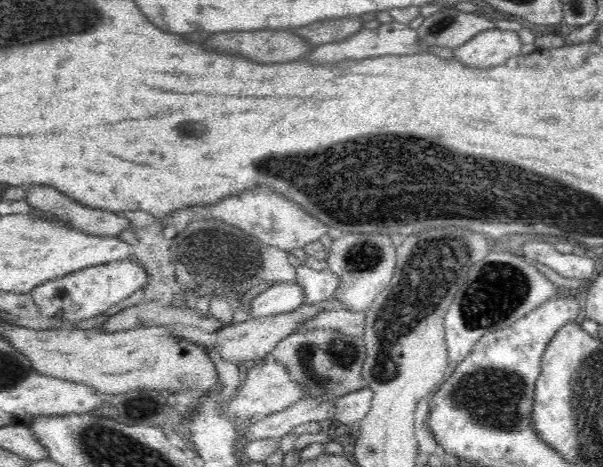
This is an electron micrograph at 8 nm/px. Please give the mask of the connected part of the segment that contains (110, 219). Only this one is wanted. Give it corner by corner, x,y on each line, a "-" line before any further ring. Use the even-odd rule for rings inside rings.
31,185
21,196
37,213
54,214
68,226
88,234
117,237
122,230
130,228
130,220
122,214
82,205
53,187

